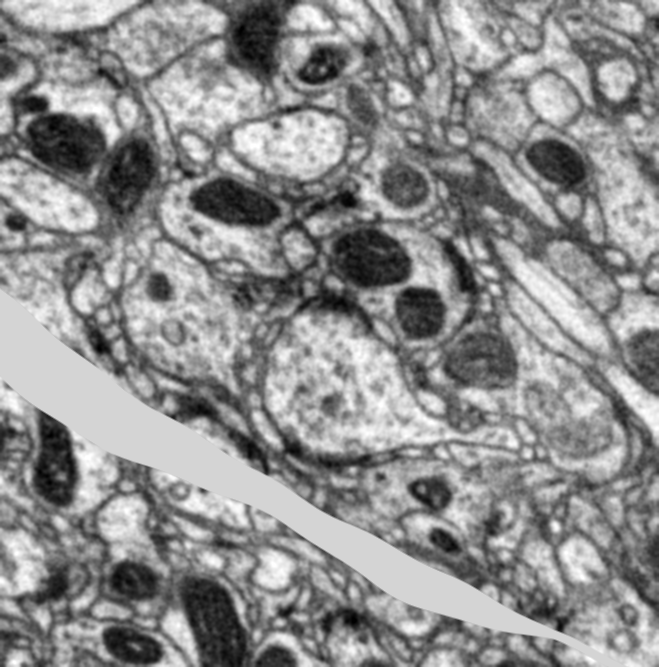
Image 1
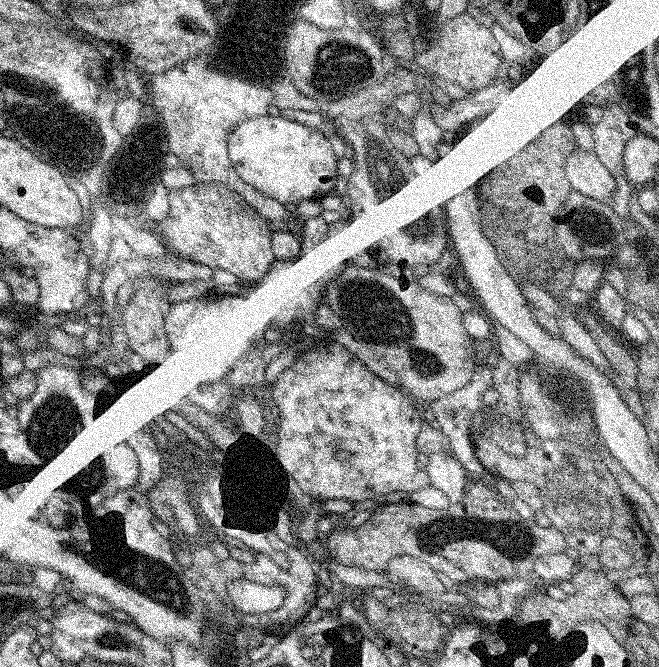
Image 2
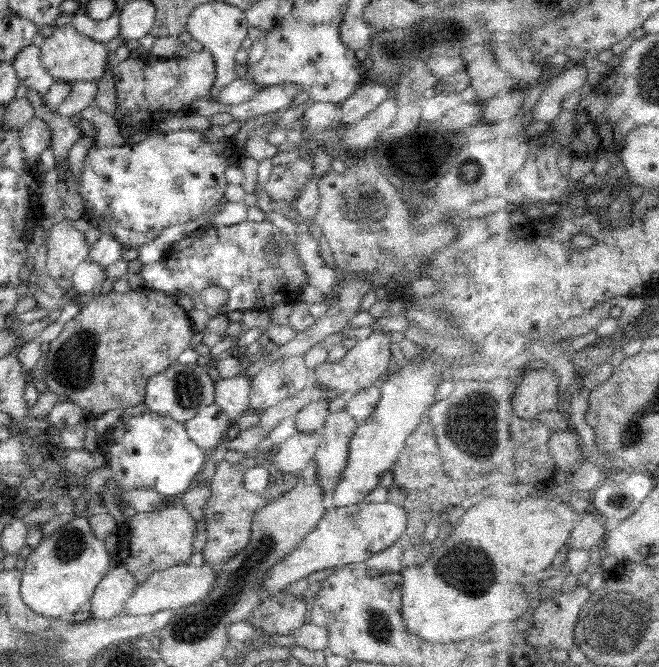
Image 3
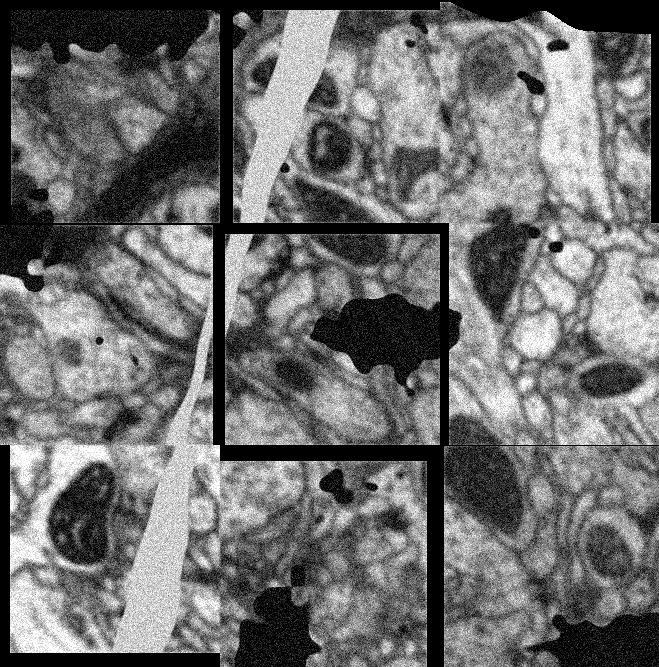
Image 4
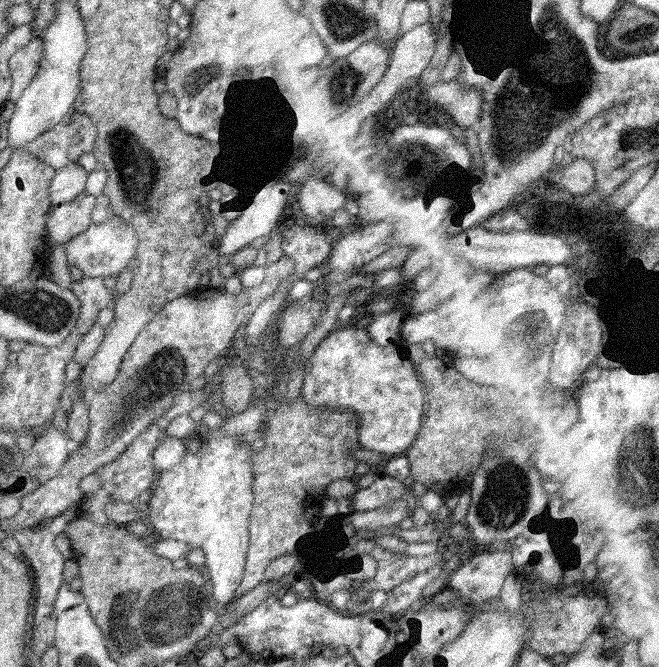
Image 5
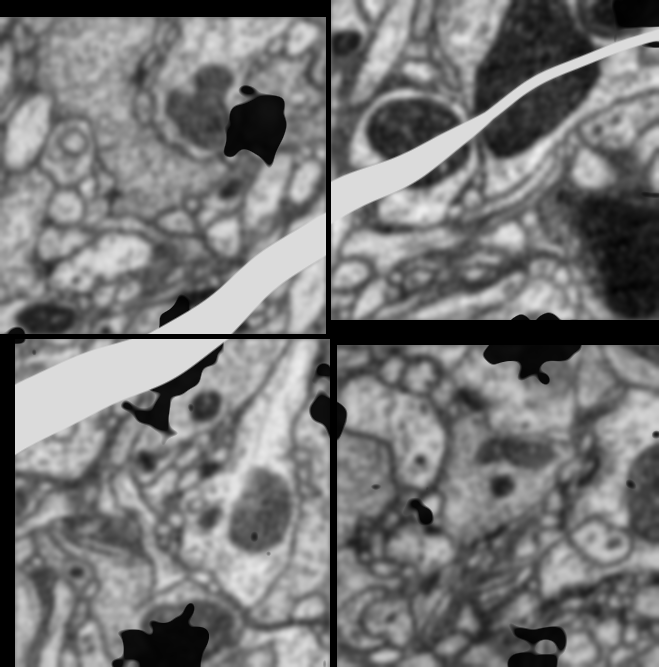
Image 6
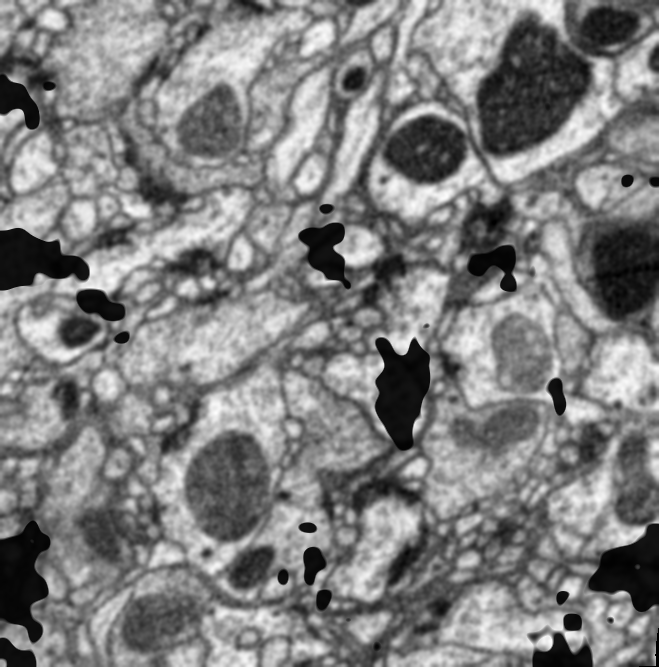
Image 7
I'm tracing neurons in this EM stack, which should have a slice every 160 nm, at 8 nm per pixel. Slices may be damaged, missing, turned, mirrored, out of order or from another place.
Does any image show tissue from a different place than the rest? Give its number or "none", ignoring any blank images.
3

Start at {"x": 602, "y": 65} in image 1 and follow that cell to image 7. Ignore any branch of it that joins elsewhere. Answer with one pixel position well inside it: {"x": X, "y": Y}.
{"x": 78, "y": 221}

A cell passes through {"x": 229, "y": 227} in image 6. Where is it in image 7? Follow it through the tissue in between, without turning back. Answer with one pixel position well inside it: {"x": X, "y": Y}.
{"x": 240, "y": 259}

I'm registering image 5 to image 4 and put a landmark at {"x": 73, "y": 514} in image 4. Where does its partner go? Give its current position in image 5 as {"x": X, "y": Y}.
{"x": 511, "y": 489}

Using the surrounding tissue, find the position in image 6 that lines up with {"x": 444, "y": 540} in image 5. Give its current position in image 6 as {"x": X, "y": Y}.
{"x": 470, "y": 583}

